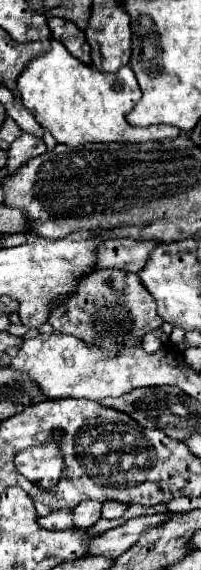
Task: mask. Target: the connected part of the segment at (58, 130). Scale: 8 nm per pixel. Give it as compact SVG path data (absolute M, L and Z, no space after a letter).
M51 41L51 49L43 55L39 55L37 59L33 59L27 69L21 73L19 81L17 81L23 105L35 115L37 123L47 129L57 143L65 143L69 147L79 147L85 143L143 143L143 141L159 141L159 139L175 139L181 135L178 128L160 124L149 127L136 127L129 125L127 121L127 113L133 109L133 105L141 99L141 89L137 85L137 79L133 75L133 71L129 67L123 67L115 73L103 73L97 71L93 67L83 65L79 59L75 59L63 43L59 41Z

